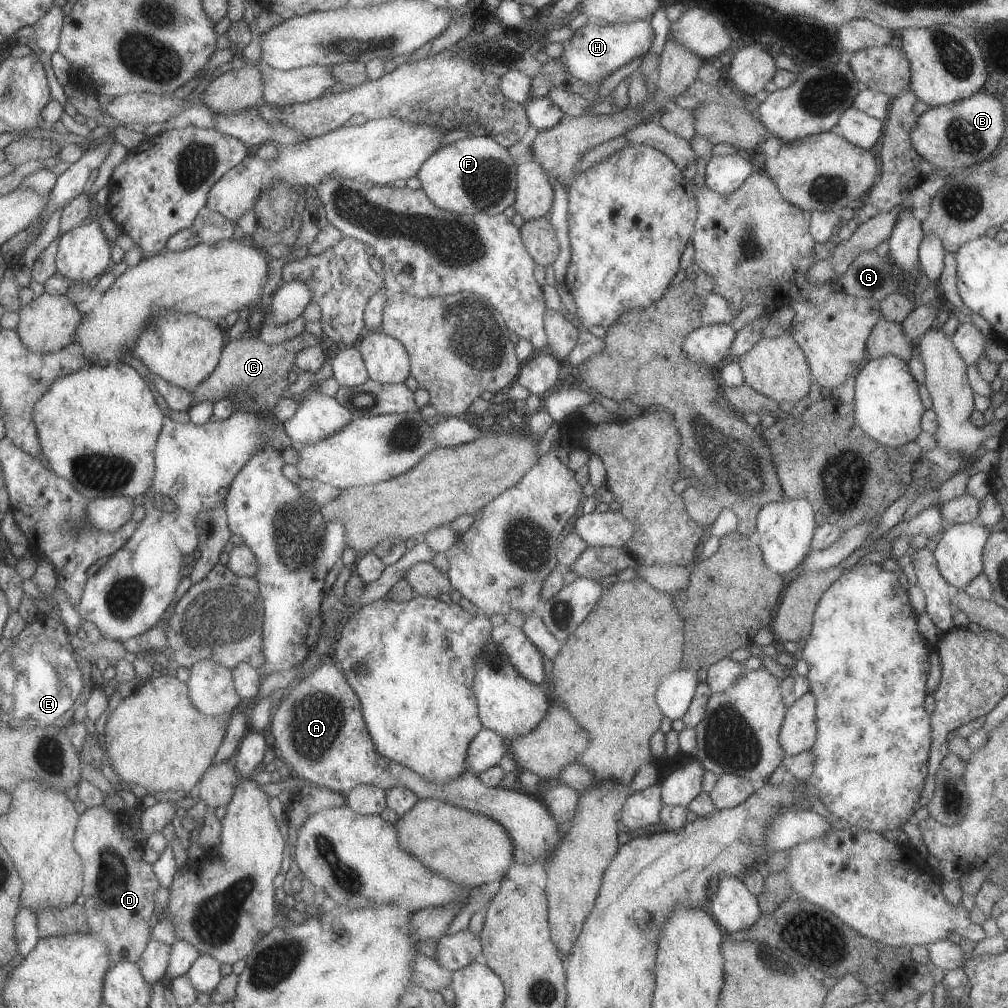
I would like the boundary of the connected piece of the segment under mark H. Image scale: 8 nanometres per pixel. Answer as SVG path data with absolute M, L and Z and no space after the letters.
M648 19L598 26L587 21L573 32L569 40L562 43L559 60L563 62L567 74L585 84L601 84L609 74L628 64L633 58L651 50L654 32Z

